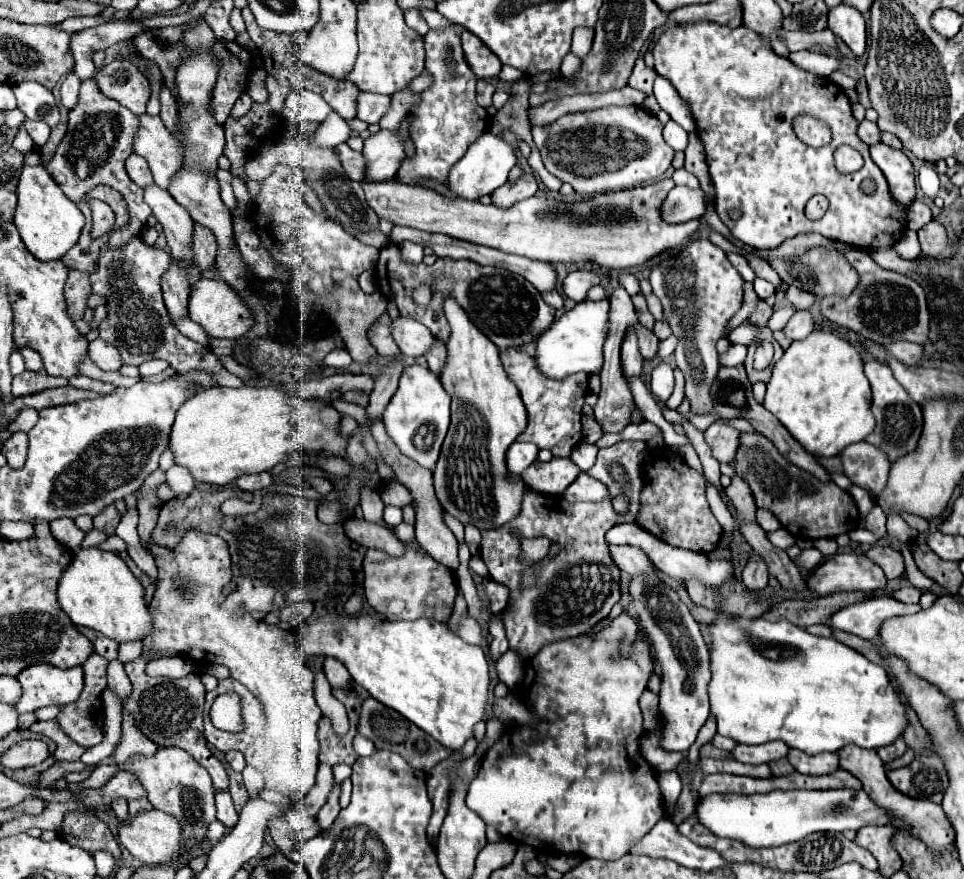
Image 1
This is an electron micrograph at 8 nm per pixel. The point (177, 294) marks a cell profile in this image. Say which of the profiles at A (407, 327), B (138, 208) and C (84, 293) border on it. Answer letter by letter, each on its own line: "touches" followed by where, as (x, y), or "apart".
A: apart
B: apart
C: apart

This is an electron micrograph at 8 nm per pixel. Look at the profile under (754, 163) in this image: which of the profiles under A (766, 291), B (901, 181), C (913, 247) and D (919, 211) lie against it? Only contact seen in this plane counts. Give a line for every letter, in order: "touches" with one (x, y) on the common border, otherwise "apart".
A: apart
B: touches (885, 179)
C: touches (900, 237)
D: touches (905, 218)

